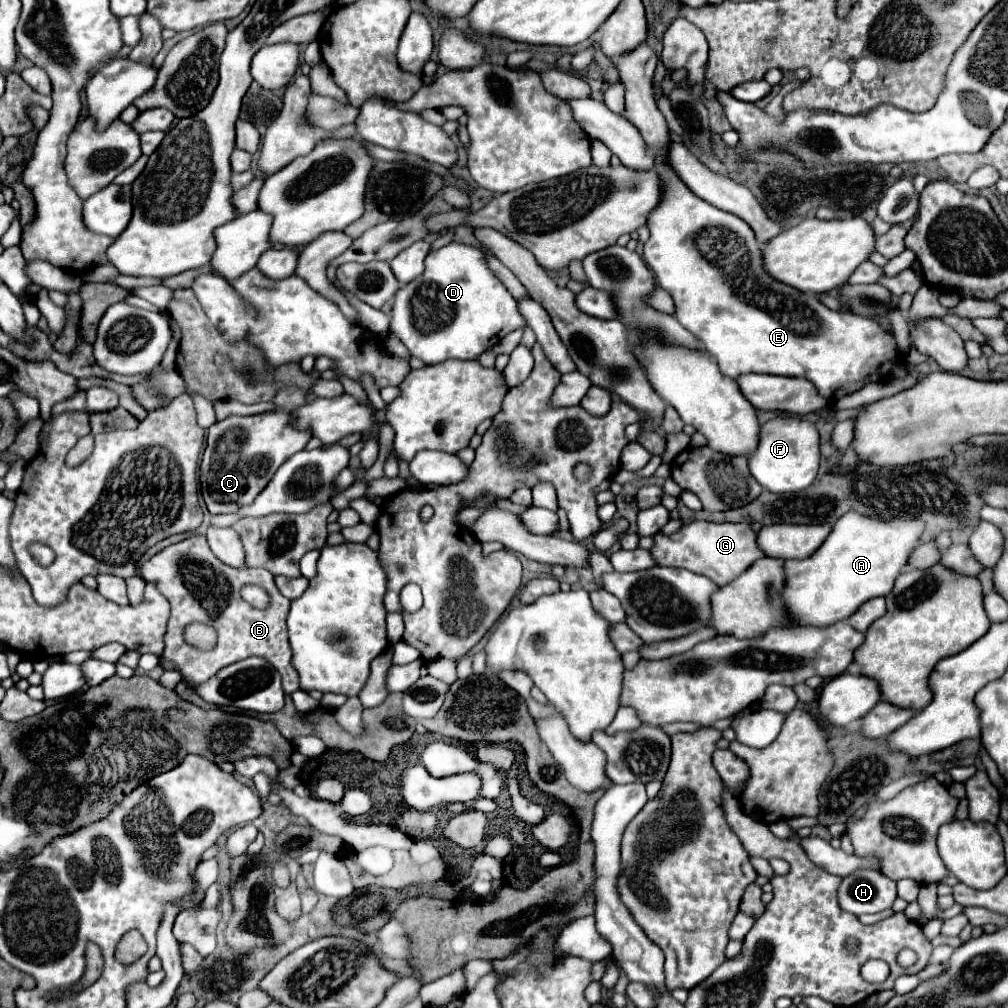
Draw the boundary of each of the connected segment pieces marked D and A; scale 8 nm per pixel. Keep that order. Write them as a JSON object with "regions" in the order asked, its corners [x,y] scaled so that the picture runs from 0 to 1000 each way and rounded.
{"regions":[[[[456,240],[429,248],[423,254],[421,272],[397,284],[389,296],[387,329],[421,361],[437,361],[446,355],[470,357],[508,327],[522,323],[514,300],[484,268],[482,250]]],[[[845,506],[837,510],[837,514],[829,516],[823,532],[804,554],[780,556],[778,597],[782,601],[786,617],[790,617],[790,621],[823,621],[845,611],[845,607],[851,605],[851,601],[855,601],[859,595],[879,591],[885,585],[887,575],[897,567],[905,546],[913,538],[915,526],[917,520],[913,516],[887,514],[885,518],[877,518],[871,514],[857,514],[857,510],[849,510]]]]}

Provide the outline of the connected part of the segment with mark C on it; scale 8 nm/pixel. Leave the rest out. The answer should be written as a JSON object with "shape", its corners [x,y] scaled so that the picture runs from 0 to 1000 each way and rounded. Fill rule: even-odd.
{"shape":[[[280,407],[254,413],[226,413],[210,421],[198,460],[198,482],[208,510],[234,508],[248,500],[264,484],[274,466],[288,452],[304,444],[308,435],[310,429],[294,425],[290,413]]]}

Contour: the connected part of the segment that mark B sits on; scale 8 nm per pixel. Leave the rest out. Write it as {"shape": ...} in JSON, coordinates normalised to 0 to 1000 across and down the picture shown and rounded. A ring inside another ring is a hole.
{"shape":[[[190,532],[163,544],[159,550],[143,558],[143,563],[139,563],[139,567],[145,577],[157,581],[157,585],[167,593],[171,601],[167,627],[163,631],[165,643],[161,651],[167,657],[171,657],[187,677],[190,679],[204,677],[206,673],[212,673],[214,667],[218,667],[222,661],[228,661],[248,651],[260,651],[280,669],[280,681],[284,688],[290,688],[298,683],[298,671],[290,661],[290,643],[286,639],[286,625],[284,625],[288,595],[278,589],[278,585],[272,579],[272,571],[268,571],[266,565],[262,563],[230,565],[230,562],[222,562],[222,558],[218,558],[210,550],[202,532]],[[242,579],[256,579],[264,583],[264,587],[270,593],[268,603],[256,605],[244,599],[238,593],[238,583]],[[188,617],[208,619],[216,627],[216,639],[212,641],[212,645],[208,645],[208,649],[192,645],[188,639],[183,637],[183,621],[187,621]]]}

